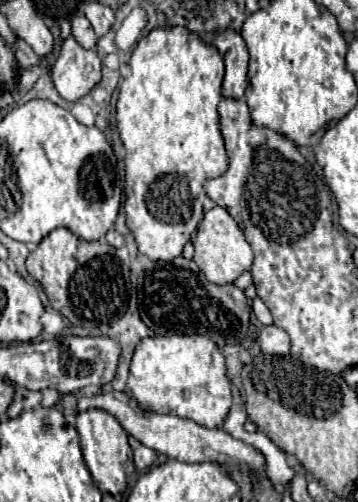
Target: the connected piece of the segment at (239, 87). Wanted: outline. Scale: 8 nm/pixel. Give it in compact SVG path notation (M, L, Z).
M234 29L218 31L210 45L214 45L226 63L226 75L222 85L222 95L232 99L242 99L248 85L248 49L240 33Z

